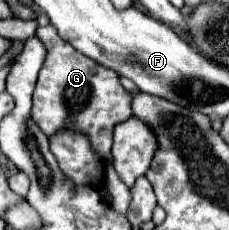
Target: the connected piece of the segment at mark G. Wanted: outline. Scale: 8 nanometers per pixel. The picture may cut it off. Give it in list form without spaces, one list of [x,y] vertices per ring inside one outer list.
[[[54,26],[38,28],[36,36],[46,46],[46,60],[34,90],[32,118],[48,136],[52,136],[60,128],[74,128],[84,132],[96,152],[106,158],[112,146],[114,126],[132,116],[130,98],[124,86],[120,84],[118,74],[80,54],[70,42],[64,42],[56,34]]]

